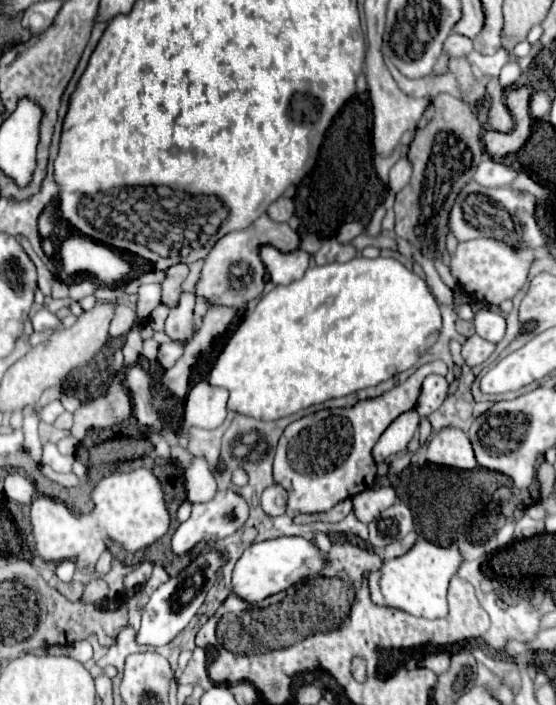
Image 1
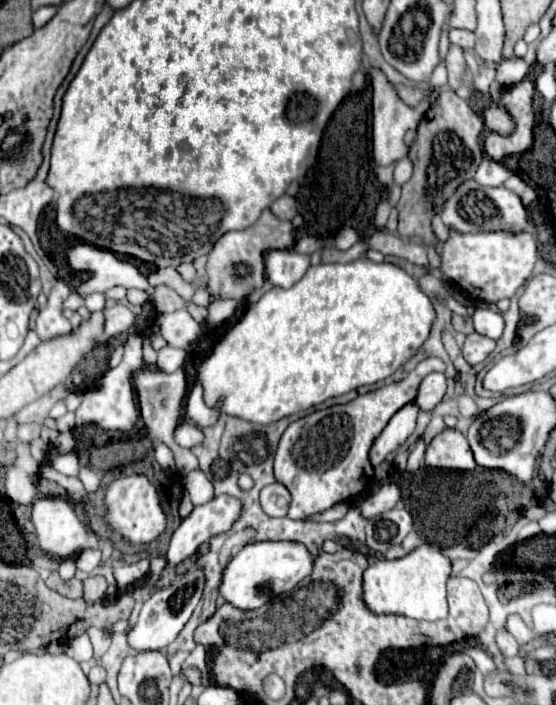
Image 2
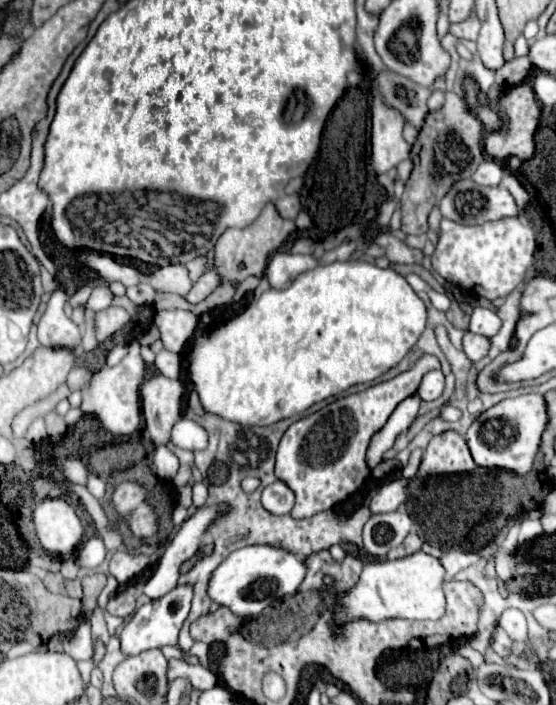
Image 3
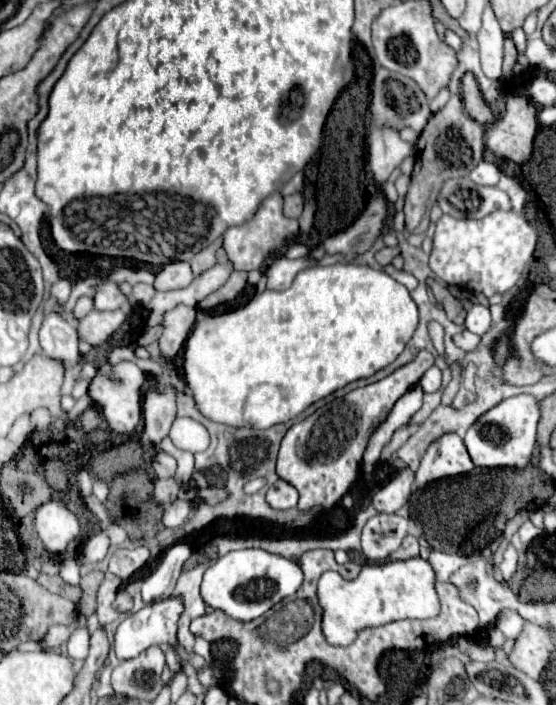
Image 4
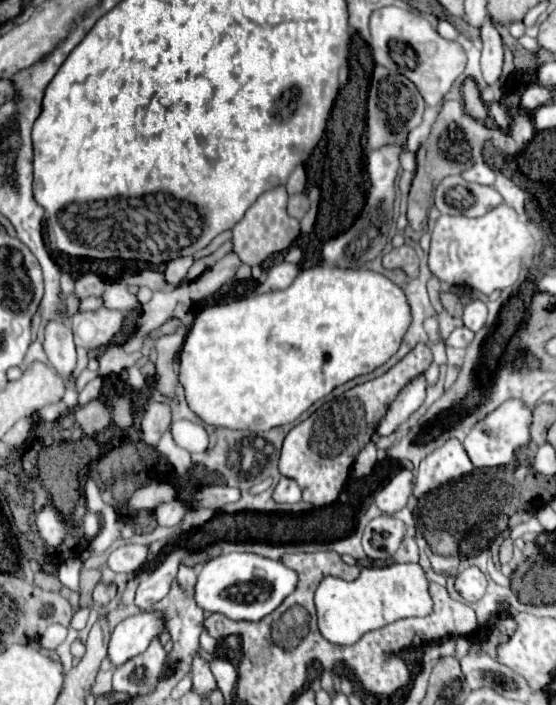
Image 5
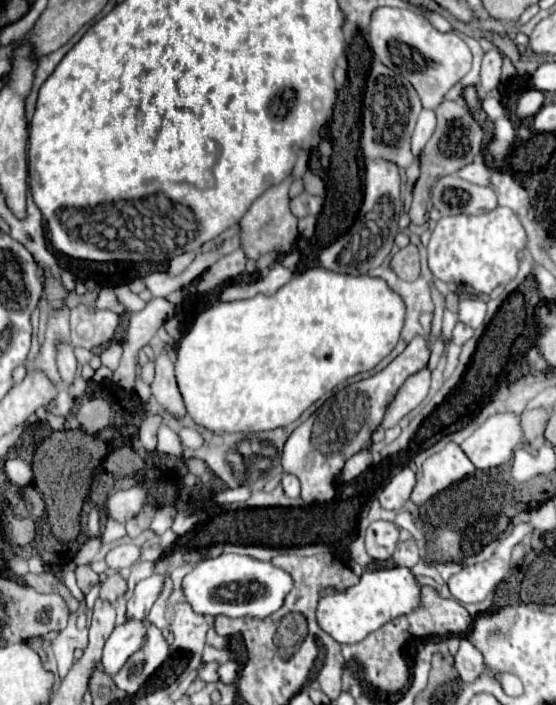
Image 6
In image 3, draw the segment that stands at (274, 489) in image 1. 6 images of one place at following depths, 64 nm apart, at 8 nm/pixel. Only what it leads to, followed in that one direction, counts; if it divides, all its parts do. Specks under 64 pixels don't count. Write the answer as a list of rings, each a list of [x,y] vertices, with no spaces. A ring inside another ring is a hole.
[[[276,480],[264,488],[262,504],[272,514],[288,514],[294,506],[294,492],[282,480]]]

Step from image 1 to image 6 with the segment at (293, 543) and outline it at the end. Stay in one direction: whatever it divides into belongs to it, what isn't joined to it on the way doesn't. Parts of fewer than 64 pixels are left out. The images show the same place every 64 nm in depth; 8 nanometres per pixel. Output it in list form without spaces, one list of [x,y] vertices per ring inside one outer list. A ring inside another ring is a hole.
[[[222,554],[218,558],[206,558],[200,560],[190,574],[182,578],[182,592],[186,596],[186,602],[192,606],[196,614],[202,616],[256,616],[266,618],[274,614],[282,602],[284,596],[292,588],[292,578],[288,572],[272,566],[270,562],[252,560],[250,556],[240,554]]]

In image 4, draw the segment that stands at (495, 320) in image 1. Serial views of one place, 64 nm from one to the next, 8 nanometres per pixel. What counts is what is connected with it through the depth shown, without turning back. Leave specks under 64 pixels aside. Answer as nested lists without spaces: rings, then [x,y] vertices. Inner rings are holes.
[[[474,304],[474,306],[468,310],[468,314],[466,314],[464,326],[466,326],[470,332],[482,336],[484,332],[488,332],[490,322],[492,322],[490,310],[488,310],[486,306],[482,306],[482,304]]]

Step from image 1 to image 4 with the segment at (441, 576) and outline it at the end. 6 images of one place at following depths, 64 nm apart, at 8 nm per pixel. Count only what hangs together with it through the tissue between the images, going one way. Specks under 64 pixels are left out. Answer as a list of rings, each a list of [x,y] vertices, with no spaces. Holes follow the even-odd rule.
[[[422,558],[386,562],[382,566],[366,564],[354,580],[344,580],[336,572],[326,572],[318,582],[318,604],[322,608],[322,634],[334,646],[352,644],[364,628],[404,618],[432,618],[440,612],[440,600],[434,590],[434,572]]]

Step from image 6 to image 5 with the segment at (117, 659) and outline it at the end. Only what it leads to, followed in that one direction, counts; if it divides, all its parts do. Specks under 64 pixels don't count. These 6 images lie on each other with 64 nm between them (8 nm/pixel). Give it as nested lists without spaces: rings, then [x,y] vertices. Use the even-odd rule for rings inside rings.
[[[140,612],[136,616],[126,618],[120,622],[110,638],[108,644],[108,660],[112,666],[120,666],[132,656],[144,652],[152,638],[160,636],[162,628],[162,614],[160,612]]]

